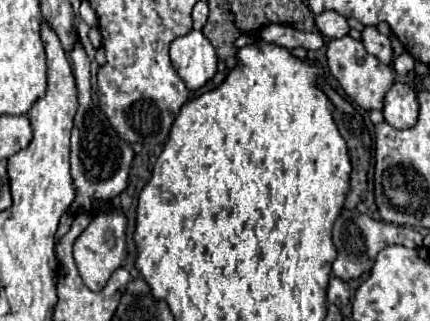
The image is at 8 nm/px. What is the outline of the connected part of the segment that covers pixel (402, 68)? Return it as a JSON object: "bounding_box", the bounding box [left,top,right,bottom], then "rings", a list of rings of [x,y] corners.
{"bounding_box":[394,50,414,74],"rings":[[[404,50],[404,52],[394,60],[394,70],[396,70],[398,74],[408,74],[412,68],[414,68],[414,58]]]}

